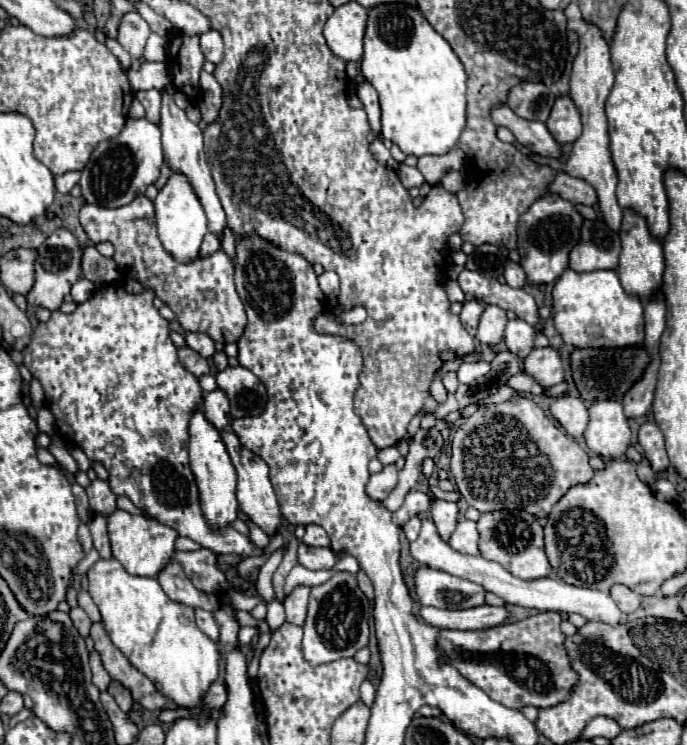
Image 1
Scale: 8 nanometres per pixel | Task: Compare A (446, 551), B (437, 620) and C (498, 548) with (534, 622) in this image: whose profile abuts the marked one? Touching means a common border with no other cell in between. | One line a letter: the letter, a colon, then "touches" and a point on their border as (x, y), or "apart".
A: touches (550, 611)
B: touches (471, 629)
C: apart

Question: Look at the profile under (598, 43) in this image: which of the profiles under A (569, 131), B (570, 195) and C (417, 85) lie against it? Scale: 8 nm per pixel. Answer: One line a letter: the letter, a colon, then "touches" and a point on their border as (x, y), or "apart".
A: touches (580, 117)
B: touches (585, 182)
C: apart

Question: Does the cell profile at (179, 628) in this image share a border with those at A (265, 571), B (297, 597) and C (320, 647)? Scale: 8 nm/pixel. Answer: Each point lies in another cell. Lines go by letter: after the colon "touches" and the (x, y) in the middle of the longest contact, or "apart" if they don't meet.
A: apart
B: apart
C: apart

